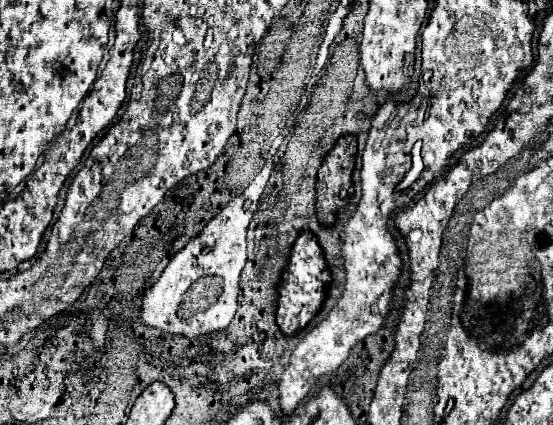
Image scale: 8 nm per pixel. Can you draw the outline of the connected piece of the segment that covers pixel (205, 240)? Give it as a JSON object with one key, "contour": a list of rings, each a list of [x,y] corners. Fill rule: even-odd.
{"contour":[[[269,158],[265,160],[265,166],[261,168],[261,172],[251,180],[251,184],[239,194],[235,196],[231,202],[227,202],[217,216],[213,216],[213,220],[209,220],[205,224],[205,228],[189,240],[189,244],[179,250],[171,262],[167,264],[167,268],[163,270],[161,278],[145,290],[143,296],[143,322],[149,326],[155,326],[163,332],[169,334],[183,334],[187,338],[195,338],[195,336],[203,336],[215,330],[223,330],[229,326],[229,322],[235,316],[237,310],[237,294],[239,294],[239,274],[247,262],[247,226],[251,222],[253,210],[257,208],[257,202],[267,186],[267,180],[271,176],[273,170],[273,162],[269,162]],[[201,276],[221,276],[223,278],[223,292],[219,296],[219,300],[215,304],[211,304],[205,312],[195,312],[191,316],[181,316],[181,302],[185,292],[189,290],[189,286],[199,280]]]}

